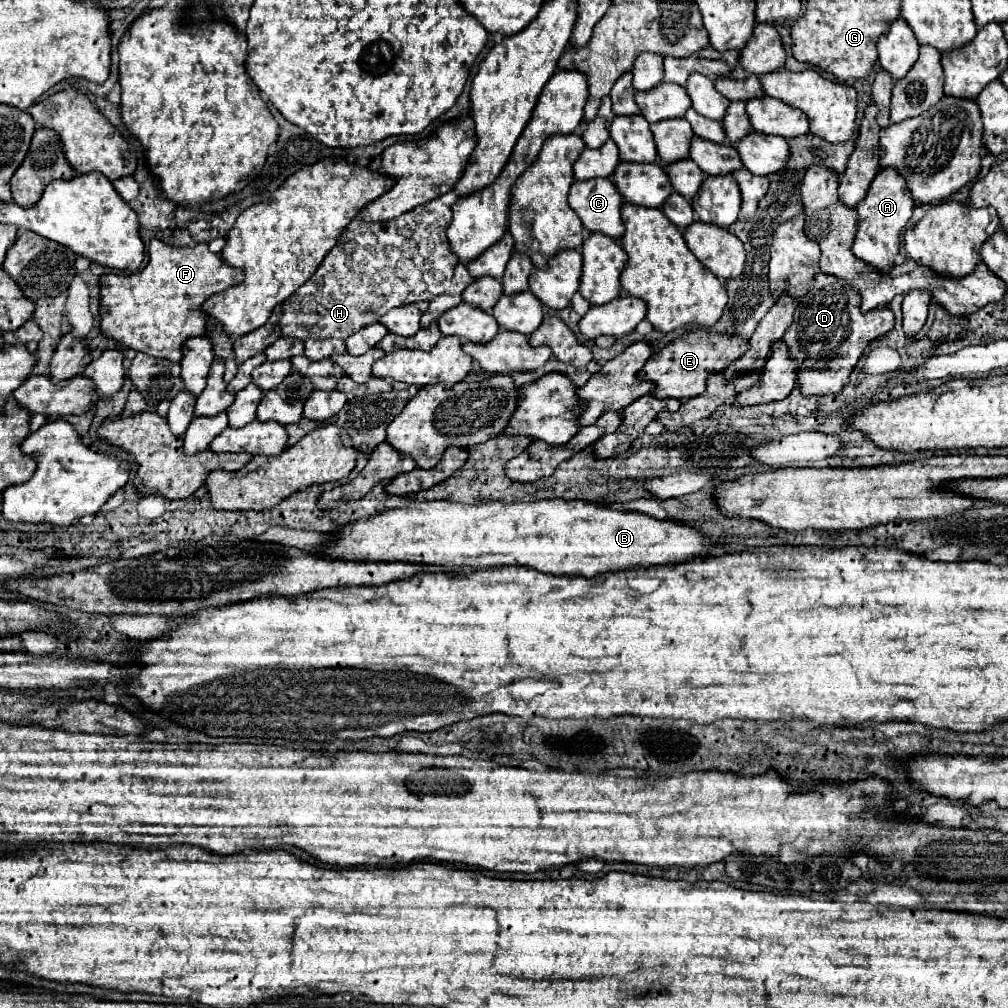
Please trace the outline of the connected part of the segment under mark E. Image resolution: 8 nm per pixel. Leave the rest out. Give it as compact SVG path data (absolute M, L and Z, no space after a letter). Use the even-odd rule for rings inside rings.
M691 330L675 338L671 344L667 344L667 360L649 358L639 378L657 384L653 390L657 398L689 400L693 396L703 394L709 374L725 370L733 360L737 360L747 350L749 350L749 338L743 338L739 334L713 334L705 330Z

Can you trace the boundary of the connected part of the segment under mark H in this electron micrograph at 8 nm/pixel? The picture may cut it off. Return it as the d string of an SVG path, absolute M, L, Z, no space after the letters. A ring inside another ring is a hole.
M439 198L421 204L403 216L385 222L365 222L353 220L351 226L341 234L337 246L327 254L323 266L319 266L319 282L307 280L293 298L283 304L283 318L281 318L281 332L289 338L349 338L357 330L379 322L383 314L391 308L399 308L405 304L413 304L419 300L431 300L443 294L451 286L453 270L459 264L455 258L449 240L447 240L447 226L451 222L451 208L443 204Z

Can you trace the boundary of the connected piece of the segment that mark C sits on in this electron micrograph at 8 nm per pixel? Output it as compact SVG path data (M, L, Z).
M611 178L575 180L569 190L569 206L577 212L583 226L589 232L601 232L611 238L621 238L625 230L621 222L621 204L623 196L615 190Z

